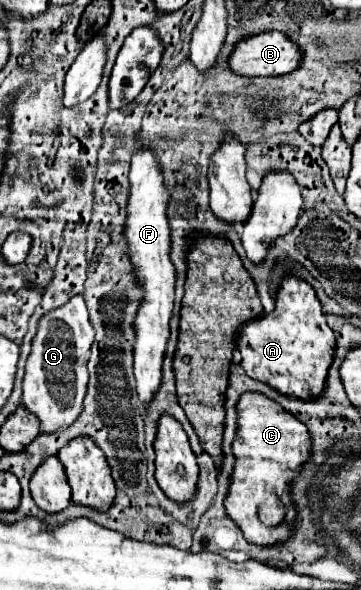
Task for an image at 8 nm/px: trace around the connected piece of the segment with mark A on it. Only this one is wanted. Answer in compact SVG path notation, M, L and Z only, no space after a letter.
M286 277L278 291L274 313L268 317L264 315L258 321L248 321L242 327L242 333L238 335L238 351L242 355L240 365L248 377L266 383L280 395L310 401L324 393L336 341L332 329L326 325L314 289L298 277Z

